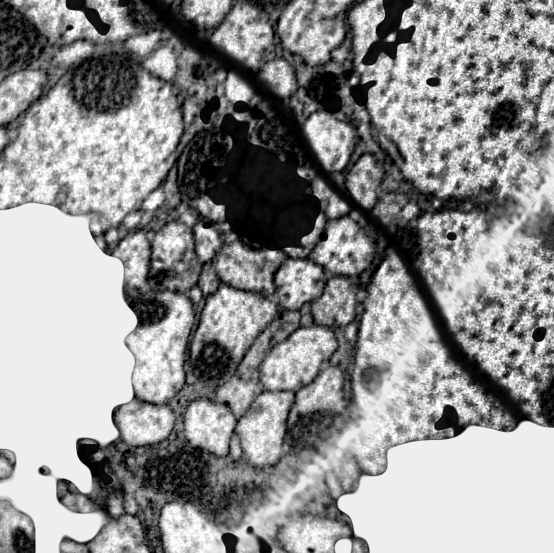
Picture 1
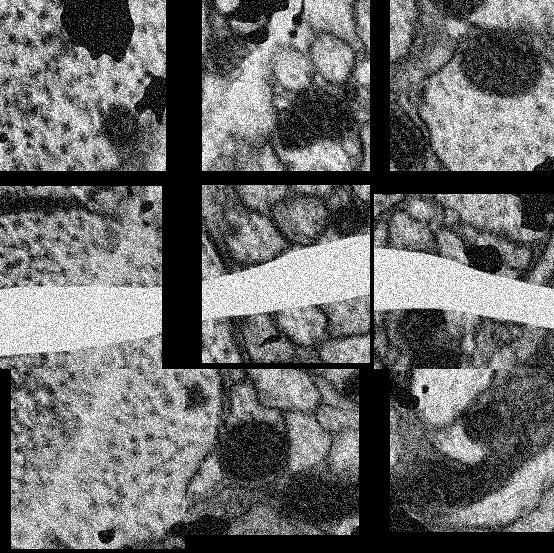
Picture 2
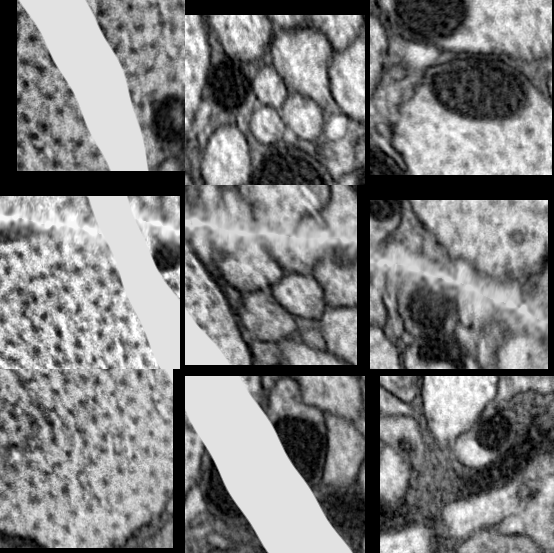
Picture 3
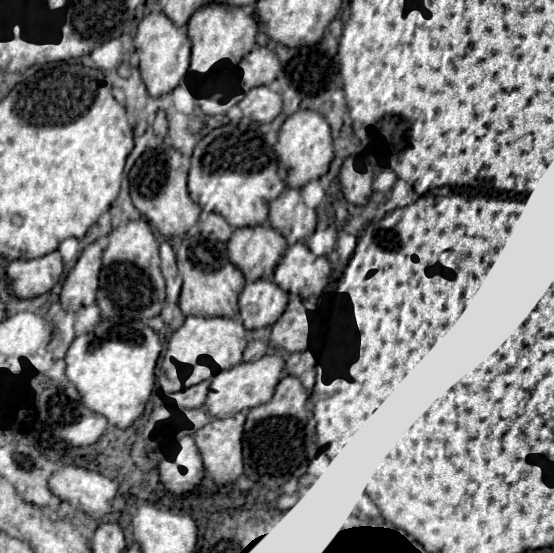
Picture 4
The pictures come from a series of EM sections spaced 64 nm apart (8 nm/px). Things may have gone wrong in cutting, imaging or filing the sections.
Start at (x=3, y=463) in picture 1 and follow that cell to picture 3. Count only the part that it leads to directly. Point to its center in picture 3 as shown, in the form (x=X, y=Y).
(x=535, y=517)

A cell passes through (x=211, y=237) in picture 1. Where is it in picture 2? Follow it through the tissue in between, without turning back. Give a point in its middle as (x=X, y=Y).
(x=378, y=238)

